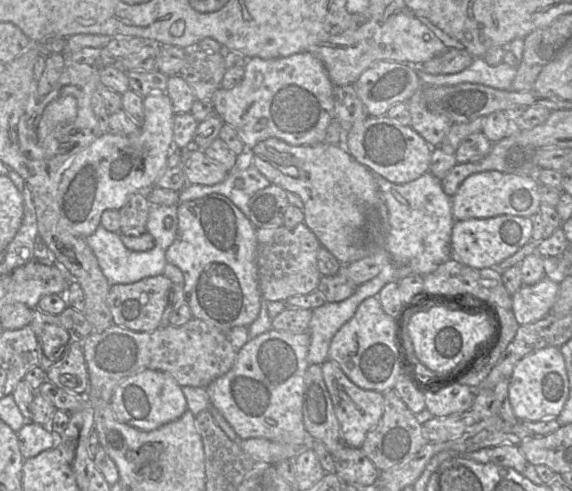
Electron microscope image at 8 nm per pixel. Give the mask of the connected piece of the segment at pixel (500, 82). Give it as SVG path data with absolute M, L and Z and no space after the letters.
M473 58L469 67L454 74L428 74L416 68L423 85L449 86L460 83L476 83L495 89L510 90L517 67L506 63L490 65L483 58Z

